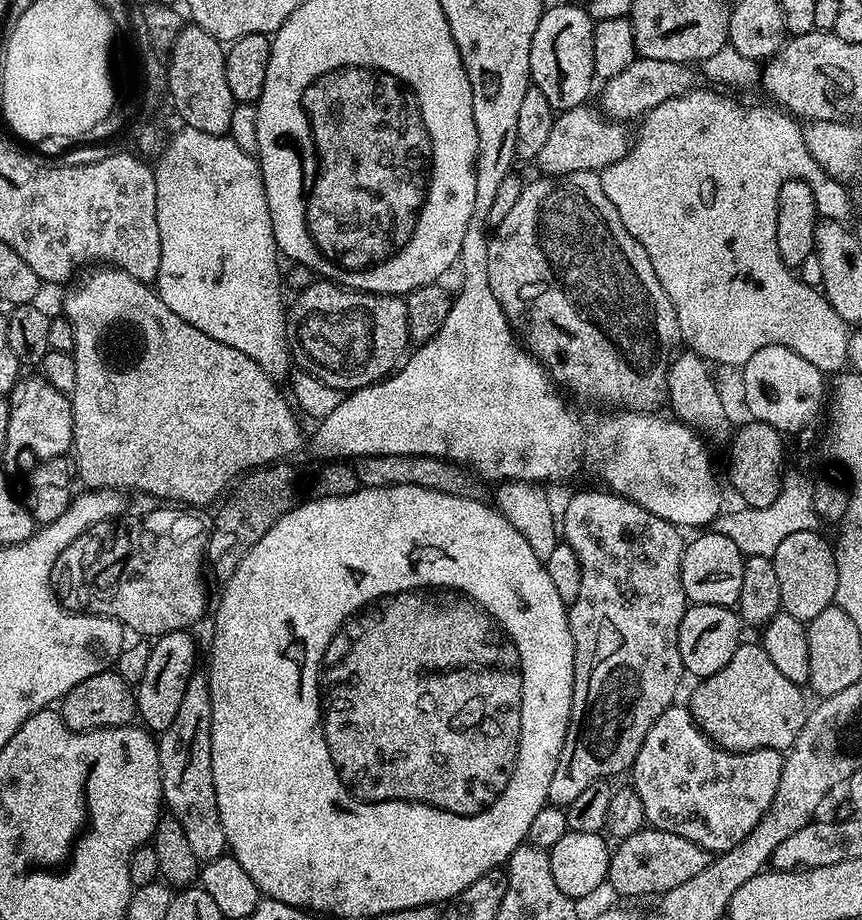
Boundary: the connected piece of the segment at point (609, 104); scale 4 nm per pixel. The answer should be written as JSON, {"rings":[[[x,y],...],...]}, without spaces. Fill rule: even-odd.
{"rings":[[[637,58],[633,60],[622,74],[603,81],[604,93],[598,101],[605,116],[617,122],[639,121],[670,98],[678,98],[697,87],[695,67],[678,62],[658,62],[654,58]]]}

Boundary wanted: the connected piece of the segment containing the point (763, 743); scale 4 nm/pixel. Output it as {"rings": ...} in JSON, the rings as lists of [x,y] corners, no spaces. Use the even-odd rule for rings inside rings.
{"rings":[[[741,643],[722,670],[701,679],[697,684],[700,685],[693,690],[690,703],[692,719],[715,744],[729,752],[753,752],[759,748],[788,750],[798,738],[810,711],[809,702],[804,701],[805,689],[790,682],[790,678],[786,678],[786,674],[774,666],[774,662],[770,662],[770,654],[766,654],[759,643]]]}

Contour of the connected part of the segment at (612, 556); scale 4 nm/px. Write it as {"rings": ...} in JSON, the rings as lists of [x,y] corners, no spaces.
{"rings":[[[611,490],[604,492],[576,492],[568,500],[568,505],[562,512],[562,540],[569,544],[578,554],[578,566],[582,566],[582,586],[578,589],[578,598],[569,607],[568,621],[570,622],[570,634],[574,638],[574,694],[572,695],[572,713],[568,723],[568,733],[562,746],[562,754],[558,758],[558,766],[554,770],[554,778],[550,778],[550,794],[548,804],[552,806],[567,806],[590,786],[590,782],[608,780],[616,776],[619,772],[627,773],[636,761],[638,750],[642,750],[642,742],[667,708],[673,707],[676,691],[680,688],[680,679],[685,679],[686,673],[684,663],[678,650],[678,626],[682,622],[684,612],[690,607],[688,595],[682,586],[682,554],[684,553],[685,537],[677,525],[666,522],[654,514],[650,514],[642,506],[638,506],[632,500],[627,500],[625,496],[617,496]]]}

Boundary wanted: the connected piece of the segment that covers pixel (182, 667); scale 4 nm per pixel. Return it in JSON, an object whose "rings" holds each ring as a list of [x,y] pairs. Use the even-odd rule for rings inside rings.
{"rings":[[[191,631],[168,632],[159,637],[150,647],[150,659],[146,661],[146,674],[142,674],[140,683],[135,689],[136,706],[143,727],[159,734],[165,732],[182,706],[182,697],[192,673],[197,671],[196,644],[192,641]]]}

